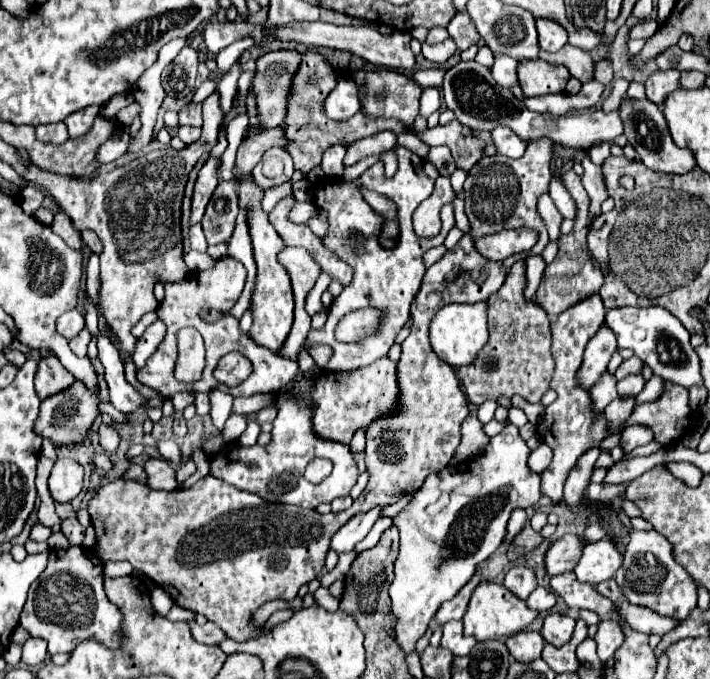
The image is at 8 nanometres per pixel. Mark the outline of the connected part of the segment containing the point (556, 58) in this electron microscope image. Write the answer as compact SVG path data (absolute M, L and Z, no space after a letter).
M567 43L557 53L548 53L540 50L539 58L554 65L565 65L572 77L582 84L594 79L594 65L589 53Z

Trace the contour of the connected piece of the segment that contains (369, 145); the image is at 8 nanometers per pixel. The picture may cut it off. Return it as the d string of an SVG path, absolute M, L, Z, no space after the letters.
M383 131L383 133L377 133L373 137L361 139L361 141L353 143L347 149L347 155L343 159L343 165L349 167L349 165L355 165L357 161L361 161L361 159L365 159L369 155L379 155L383 151L389 151L395 143L397 143L397 137L393 137L391 131Z

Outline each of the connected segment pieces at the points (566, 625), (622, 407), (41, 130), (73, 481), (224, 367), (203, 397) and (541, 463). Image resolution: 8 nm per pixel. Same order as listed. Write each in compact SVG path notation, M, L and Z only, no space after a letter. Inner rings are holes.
M549 613L543 619L543 627L541 627L541 635L547 643L551 643L553 647L561 647L571 639L571 633L575 629L575 619L563 613Z
M617 397L613 403L605 407L605 417L611 425L619 425L631 415L633 407L635 407L635 397Z
M51 123L51 125L39 125L37 127L37 139L41 139L43 143L65 143L69 139L67 127L65 123Z
M57 459L49 475L49 491L55 501L67 503L83 489L83 467L73 459Z
M229 353L225 355L217 369L215 369L215 377L219 383L225 383L225 385L237 385L241 383L243 379L247 379L251 373L251 365L245 357L237 355L237 353Z
M199 392L195 394L194 405L197 415L207 415L210 412L210 399L209 394Z
M541 443L535 451L531 451L531 455L529 455L529 467L535 471L535 473L541 473L541 471L545 471L545 467L551 463L551 449L545 445L545 443Z

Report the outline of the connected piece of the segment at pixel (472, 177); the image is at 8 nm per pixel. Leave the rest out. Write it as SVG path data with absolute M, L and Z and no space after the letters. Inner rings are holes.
M537 139L527 145L527 151L519 159L505 155L483 157L467 175L465 181L465 213L471 221L473 235L491 235L503 229L531 227L539 231L539 243L533 247L533 255L541 255L549 243L547 227L537 211L537 199L549 191L551 183L551 155L555 143L549 139Z

